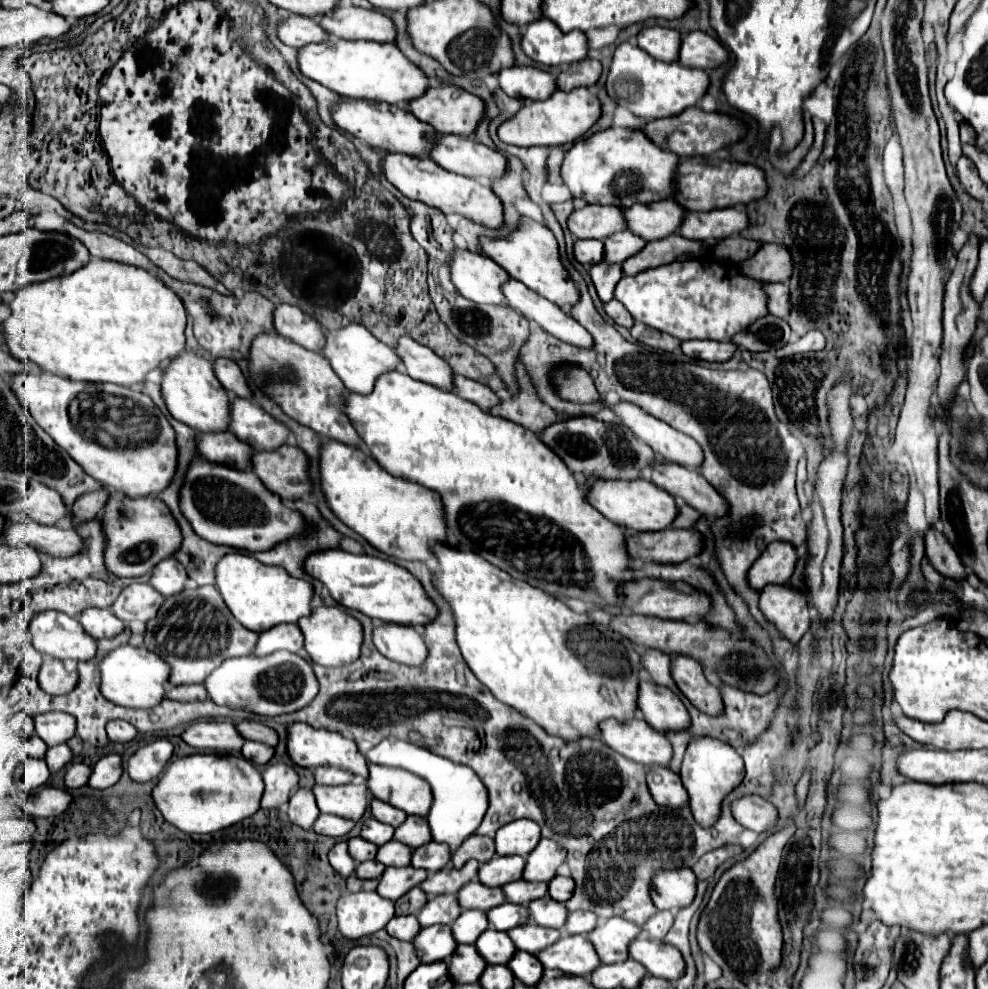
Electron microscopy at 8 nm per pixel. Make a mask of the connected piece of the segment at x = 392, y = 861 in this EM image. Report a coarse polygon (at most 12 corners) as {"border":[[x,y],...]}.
{"border":[[390,840],[378,848],[384,866],[408,866],[412,848]]}

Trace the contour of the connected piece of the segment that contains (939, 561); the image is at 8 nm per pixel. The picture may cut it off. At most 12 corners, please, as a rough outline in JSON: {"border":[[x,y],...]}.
{"border":[[924,532],[928,560],[948,578],[966,578],[964,564],[944,532]]}

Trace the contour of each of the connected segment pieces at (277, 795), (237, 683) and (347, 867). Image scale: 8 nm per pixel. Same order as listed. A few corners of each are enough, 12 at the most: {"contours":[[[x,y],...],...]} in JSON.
{"contours":[[[288,764],[262,770],[262,808],[288,802],[298,774]],[[292,652],[224,660],[204,680],[220,706],[278,716],[318,694]],[[346,842],[328,852],[332,868],[344,878],[354,872]]]}

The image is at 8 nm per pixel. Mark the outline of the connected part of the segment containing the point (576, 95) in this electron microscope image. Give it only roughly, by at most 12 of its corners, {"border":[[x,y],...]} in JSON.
{"border":[[590,88],[554,90],[498,126],[514,146],[560,146],[600,118]]}

